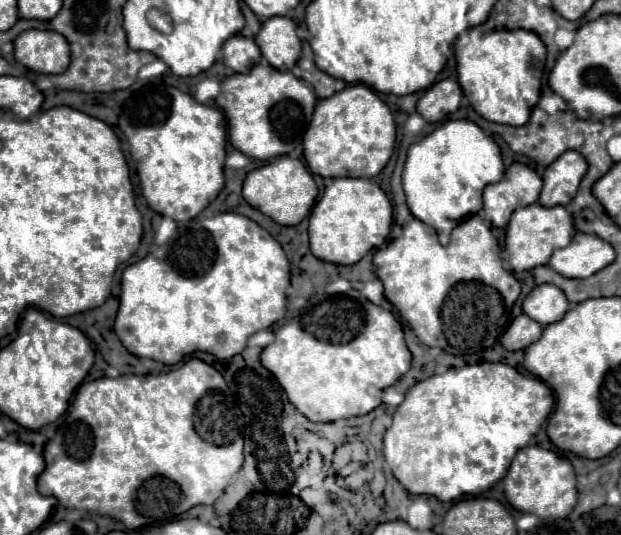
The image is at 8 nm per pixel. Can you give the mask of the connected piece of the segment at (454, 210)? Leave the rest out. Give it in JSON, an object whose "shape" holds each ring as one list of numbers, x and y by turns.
{"shape":[[446,121,434,133,410,145,404,163,402,183,410,213,436,229,442,245,448,245,450,223,462,221,482,209,482,191,486,185,500,181,504,175,504,161,500,147,492,137,472,121]]}

